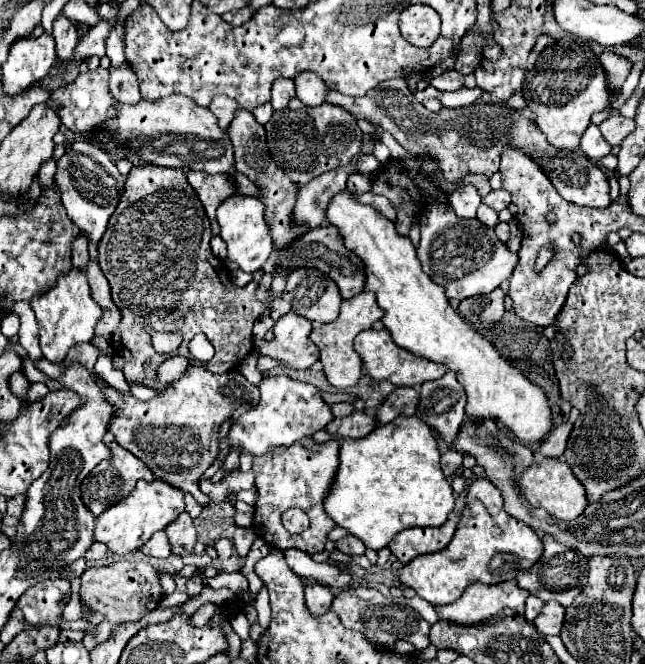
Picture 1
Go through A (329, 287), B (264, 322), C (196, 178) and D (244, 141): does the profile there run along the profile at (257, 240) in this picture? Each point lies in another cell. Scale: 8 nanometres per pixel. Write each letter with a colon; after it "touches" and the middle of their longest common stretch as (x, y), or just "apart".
A: apart
B: apart
C: touches (217, 207)
D: touches (266, 222)

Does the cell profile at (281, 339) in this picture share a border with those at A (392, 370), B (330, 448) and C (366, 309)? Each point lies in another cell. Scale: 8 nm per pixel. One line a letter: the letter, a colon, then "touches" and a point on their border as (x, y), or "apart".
A: apart
B: apart
C: touches (313, 343)

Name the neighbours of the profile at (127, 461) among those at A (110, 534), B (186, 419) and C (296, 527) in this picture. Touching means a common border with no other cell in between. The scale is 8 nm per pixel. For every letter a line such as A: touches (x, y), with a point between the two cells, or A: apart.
A: touches (127, 495)
B: touches (136, 457)
C: apart

